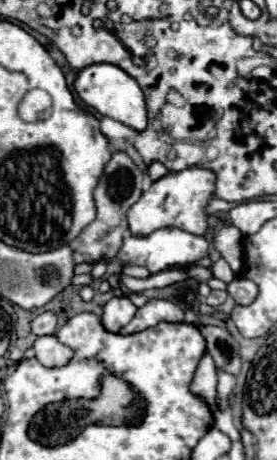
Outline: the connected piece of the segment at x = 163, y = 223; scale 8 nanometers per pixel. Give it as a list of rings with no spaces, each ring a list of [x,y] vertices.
[[[189,167],[179,173],[169,173],[155,181],[141,199],[129,209],[129,229],[133,235],[149,235],[163,227],[177,227],[195,235],[205,235],[207,231],[207,213],[205,205],[213,197],[215,175],[207,169]]]

